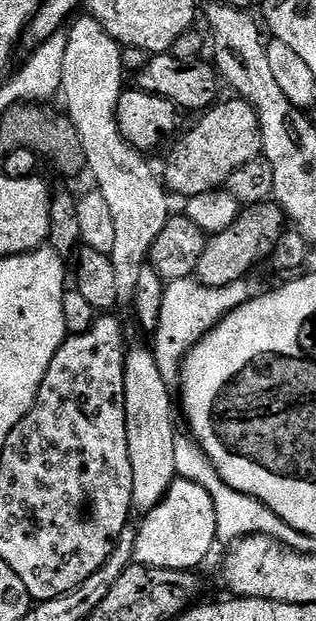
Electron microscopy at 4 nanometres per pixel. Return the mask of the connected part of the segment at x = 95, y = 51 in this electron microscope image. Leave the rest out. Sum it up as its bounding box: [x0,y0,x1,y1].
[60,17,171,305]

